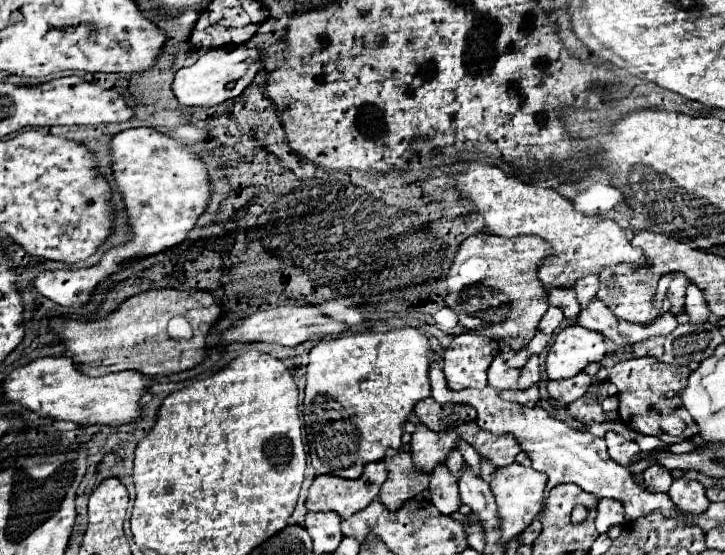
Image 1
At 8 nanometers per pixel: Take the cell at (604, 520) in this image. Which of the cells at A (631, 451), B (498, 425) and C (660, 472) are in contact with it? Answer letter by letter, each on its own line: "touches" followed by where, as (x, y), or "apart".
A: apart
B: touches (620, 505)
C: apart

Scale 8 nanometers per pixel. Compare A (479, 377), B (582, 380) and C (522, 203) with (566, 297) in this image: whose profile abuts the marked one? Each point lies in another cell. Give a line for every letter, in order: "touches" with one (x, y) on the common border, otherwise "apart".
A: apart
B: apart
C: touches (561, 287)

